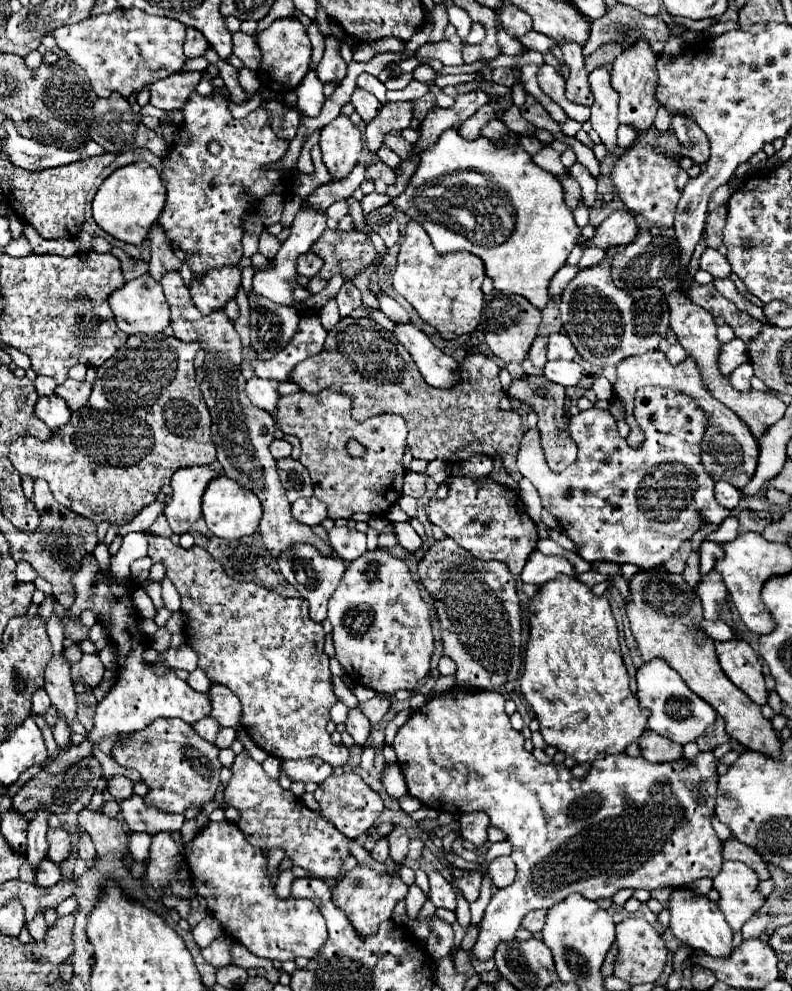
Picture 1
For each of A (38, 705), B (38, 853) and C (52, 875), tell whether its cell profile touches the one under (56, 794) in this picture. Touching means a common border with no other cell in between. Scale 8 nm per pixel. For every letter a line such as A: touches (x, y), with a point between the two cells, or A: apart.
A: apart
B: touches (44, 807)
C: apart

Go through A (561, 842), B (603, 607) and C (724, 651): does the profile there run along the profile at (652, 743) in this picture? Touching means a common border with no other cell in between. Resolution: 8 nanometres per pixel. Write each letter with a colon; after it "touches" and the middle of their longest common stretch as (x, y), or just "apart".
A: touches (661, 762)
B: touches (641, 735)
C: apart

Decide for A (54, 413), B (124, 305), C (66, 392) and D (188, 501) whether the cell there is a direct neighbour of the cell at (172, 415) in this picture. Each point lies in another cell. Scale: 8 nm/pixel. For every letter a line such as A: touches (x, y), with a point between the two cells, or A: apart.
A: touches (63, 424)
B: touches (137, 333)
C: touches (85, 403)
D: touches (190, 466)

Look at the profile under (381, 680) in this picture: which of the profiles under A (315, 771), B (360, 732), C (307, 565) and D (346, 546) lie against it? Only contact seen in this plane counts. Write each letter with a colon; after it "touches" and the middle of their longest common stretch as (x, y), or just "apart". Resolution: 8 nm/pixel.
A: apart
B: apart
C: touches (335, 591)
D: touches (356, 558)

